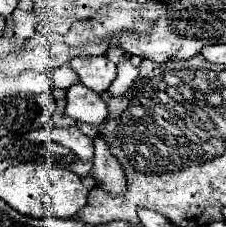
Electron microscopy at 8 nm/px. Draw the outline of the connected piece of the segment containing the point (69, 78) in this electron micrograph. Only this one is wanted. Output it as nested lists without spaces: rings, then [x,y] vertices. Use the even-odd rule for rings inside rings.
[[[65,65],[65,67],[59,67],[55,73],[53,73],[53,85],[55,87],[61,87],[61,89],[69,89],[71,85],[79,83],[79,79],[75,77],[75,71]]]

